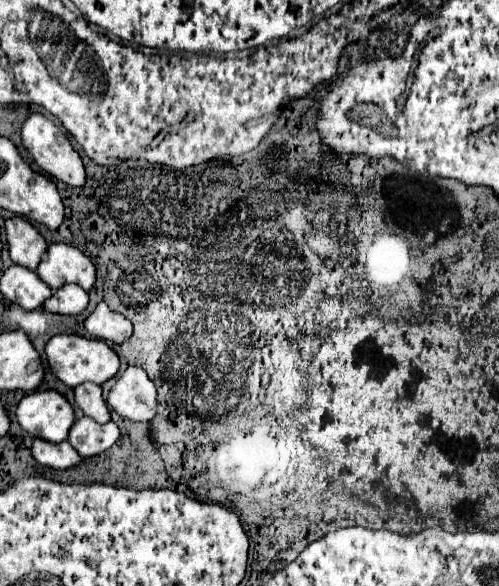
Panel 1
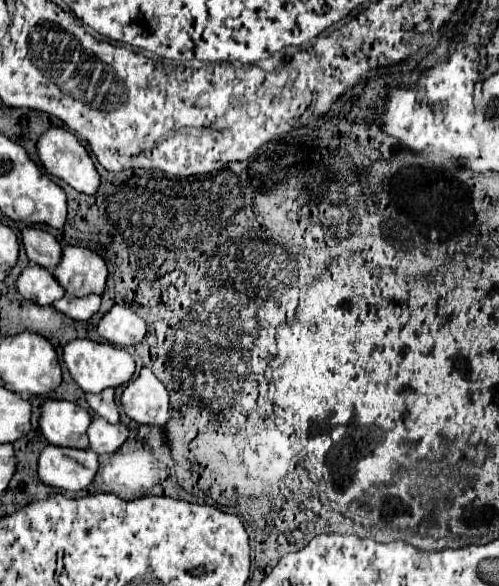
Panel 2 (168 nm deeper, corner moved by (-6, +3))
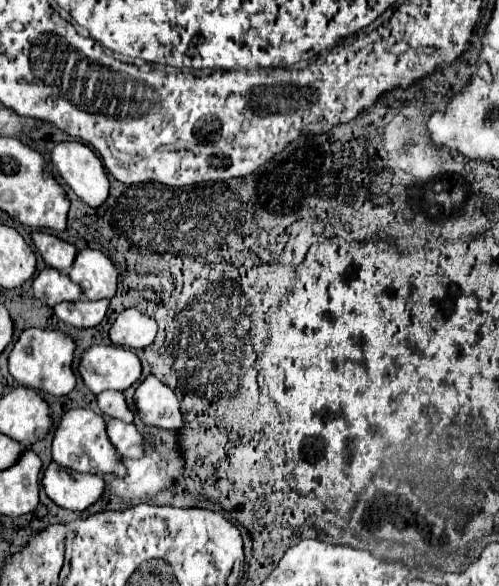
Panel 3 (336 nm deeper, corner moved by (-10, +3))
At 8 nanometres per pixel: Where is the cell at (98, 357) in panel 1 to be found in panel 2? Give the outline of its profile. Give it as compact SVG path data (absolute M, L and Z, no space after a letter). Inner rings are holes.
M74 339L64 347L64 363L72 379L82 387L84 393L98 393L106 387L118 387L130 381L134 375L134 357L122 349L108 343L96 343L90 339Z

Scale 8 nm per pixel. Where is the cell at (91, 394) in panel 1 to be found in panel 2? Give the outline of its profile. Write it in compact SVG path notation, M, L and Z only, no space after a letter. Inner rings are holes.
M104 389L96 395L88 393L86 395L86 401L90 405L90 409L98 415L98 417L104 417L106 421L110 423L118 423L120 421L120 415L118 415L118 407L114 403L114 389Z

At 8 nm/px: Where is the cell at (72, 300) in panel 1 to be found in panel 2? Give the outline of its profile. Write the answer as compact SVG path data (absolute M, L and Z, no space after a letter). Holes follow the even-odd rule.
M88 295L88 297L62 297L60 301L54 303L54 309L60 311L62 315L74 319L74 321L88 321L92 315L98 313L100 309L100 297L98 295Z

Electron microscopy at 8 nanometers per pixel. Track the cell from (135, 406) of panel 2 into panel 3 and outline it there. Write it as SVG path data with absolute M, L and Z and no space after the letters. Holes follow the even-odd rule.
M148 375L134 393L134 407L142 423L160 429L180 429L182 413L174 391L158 377Z

